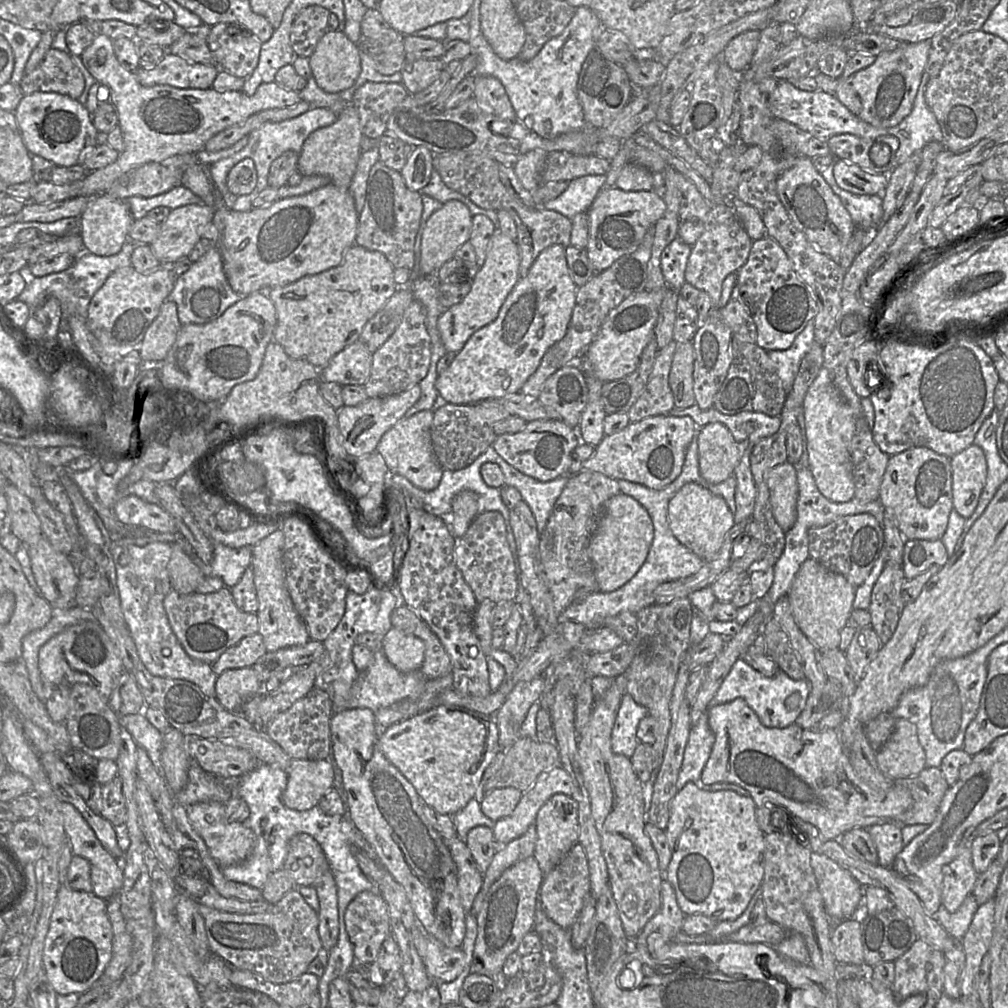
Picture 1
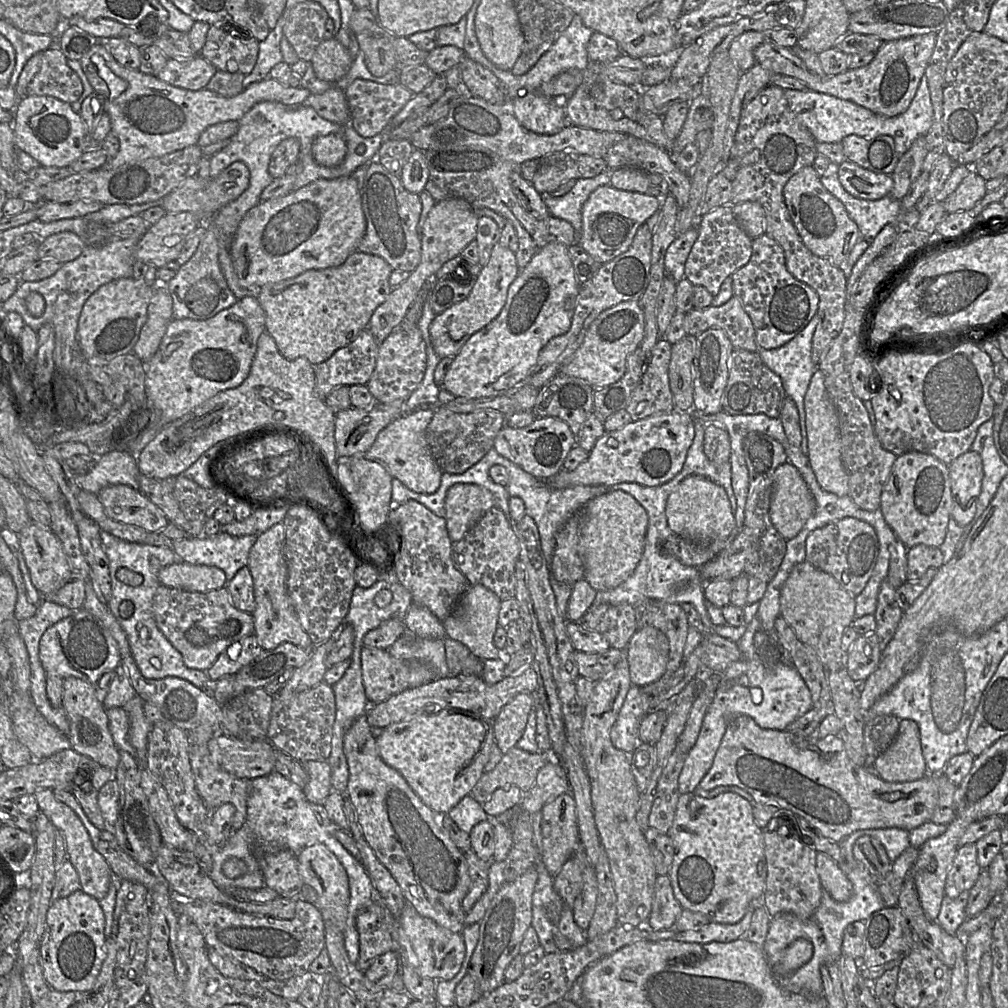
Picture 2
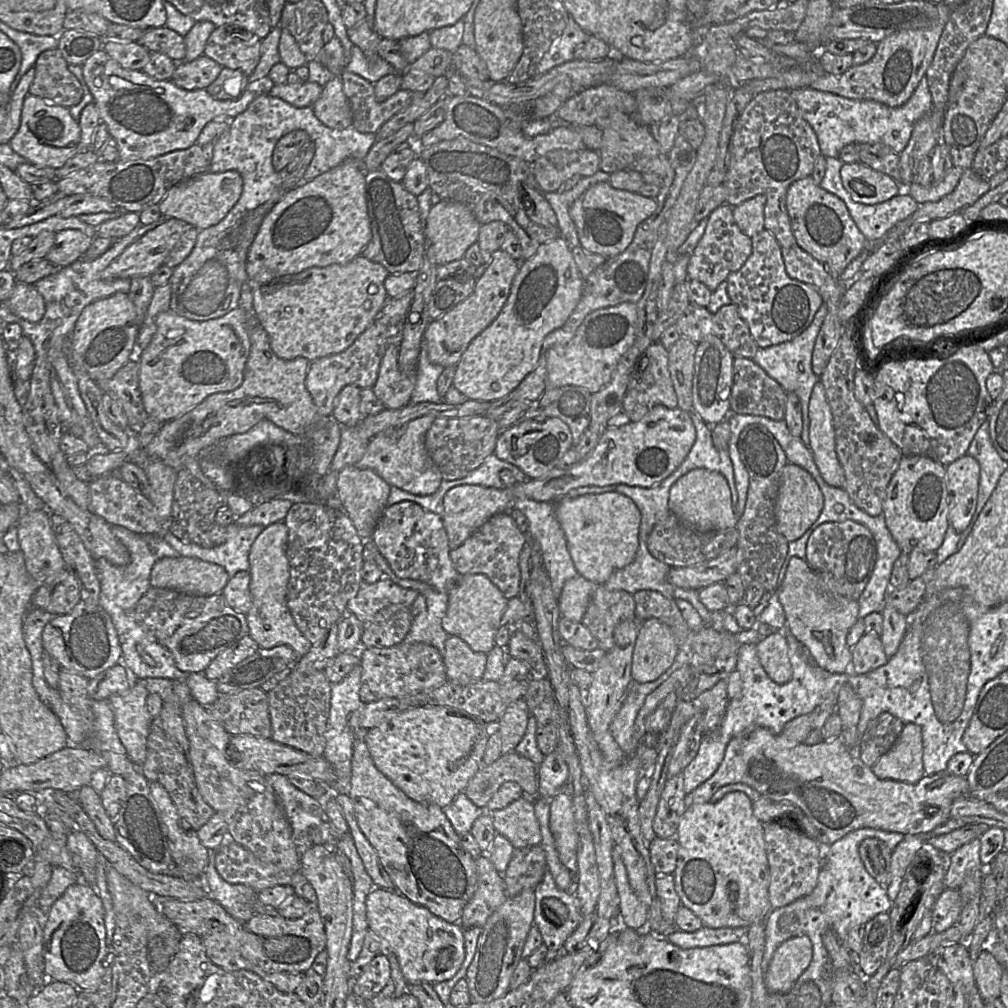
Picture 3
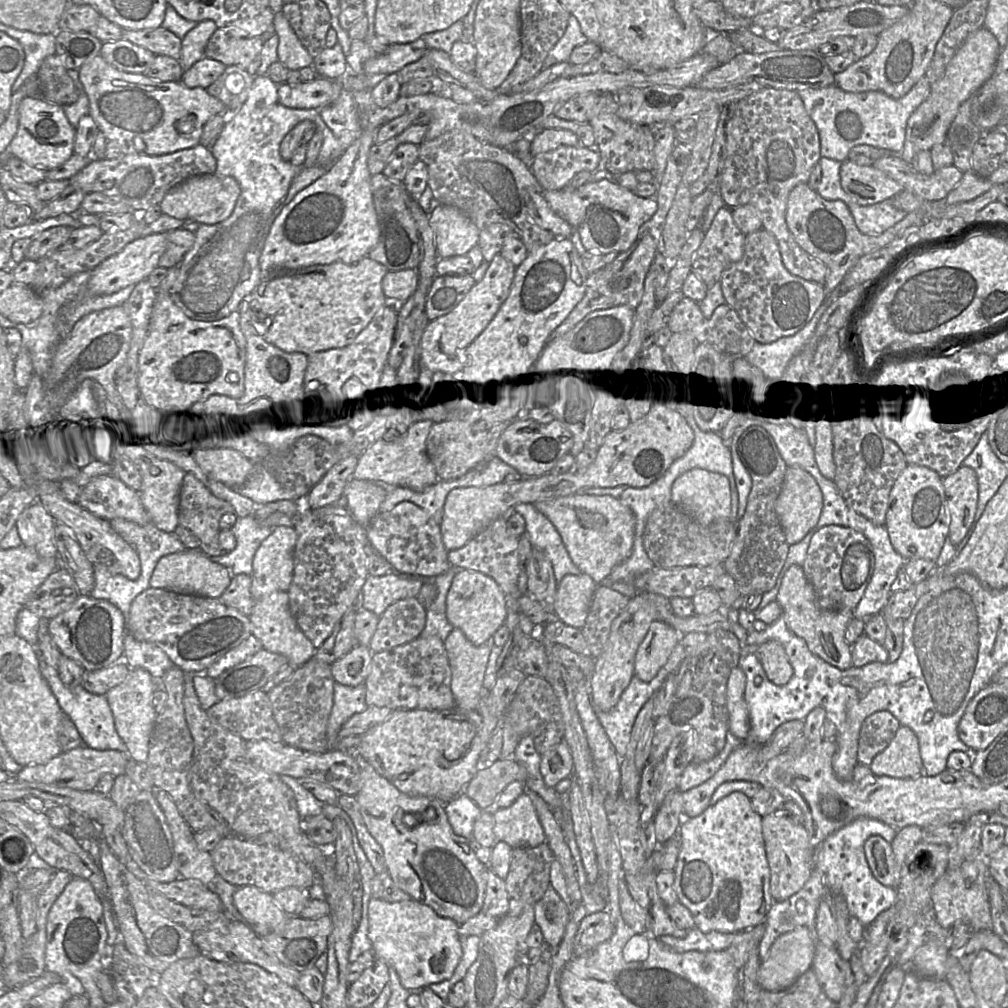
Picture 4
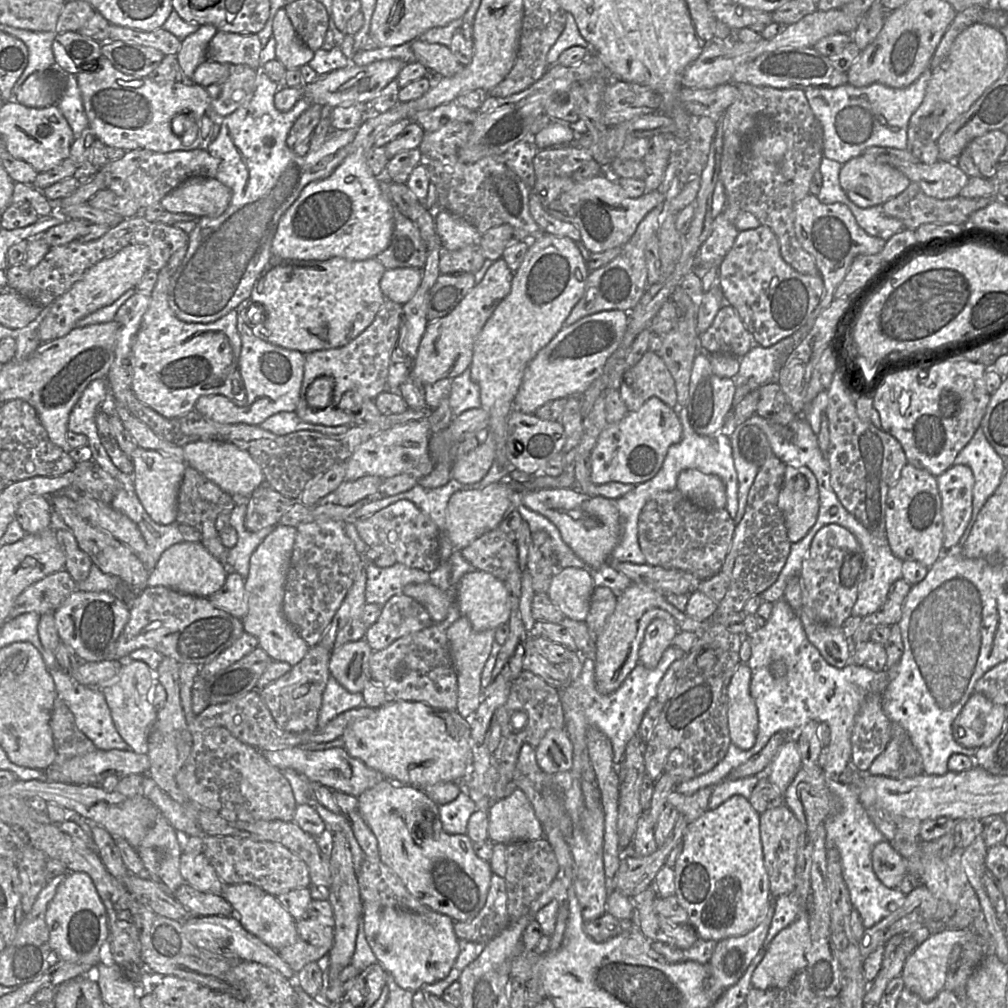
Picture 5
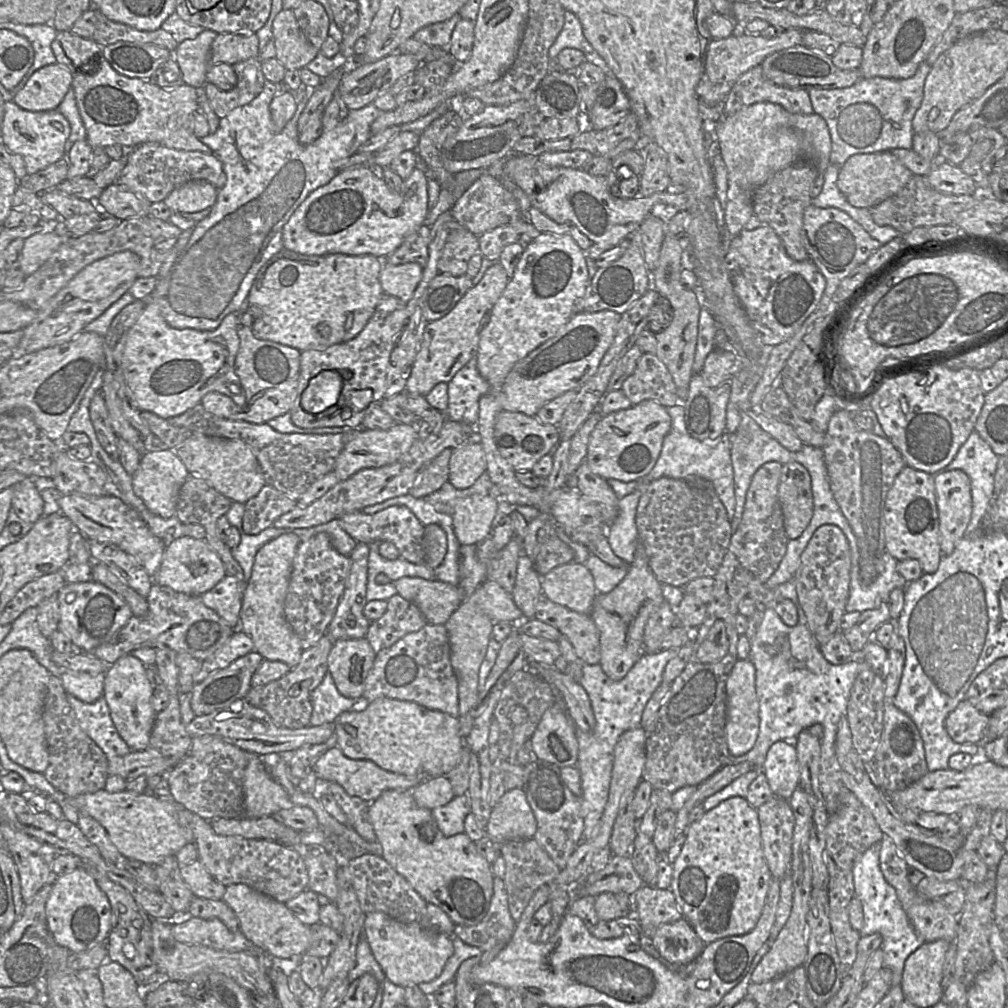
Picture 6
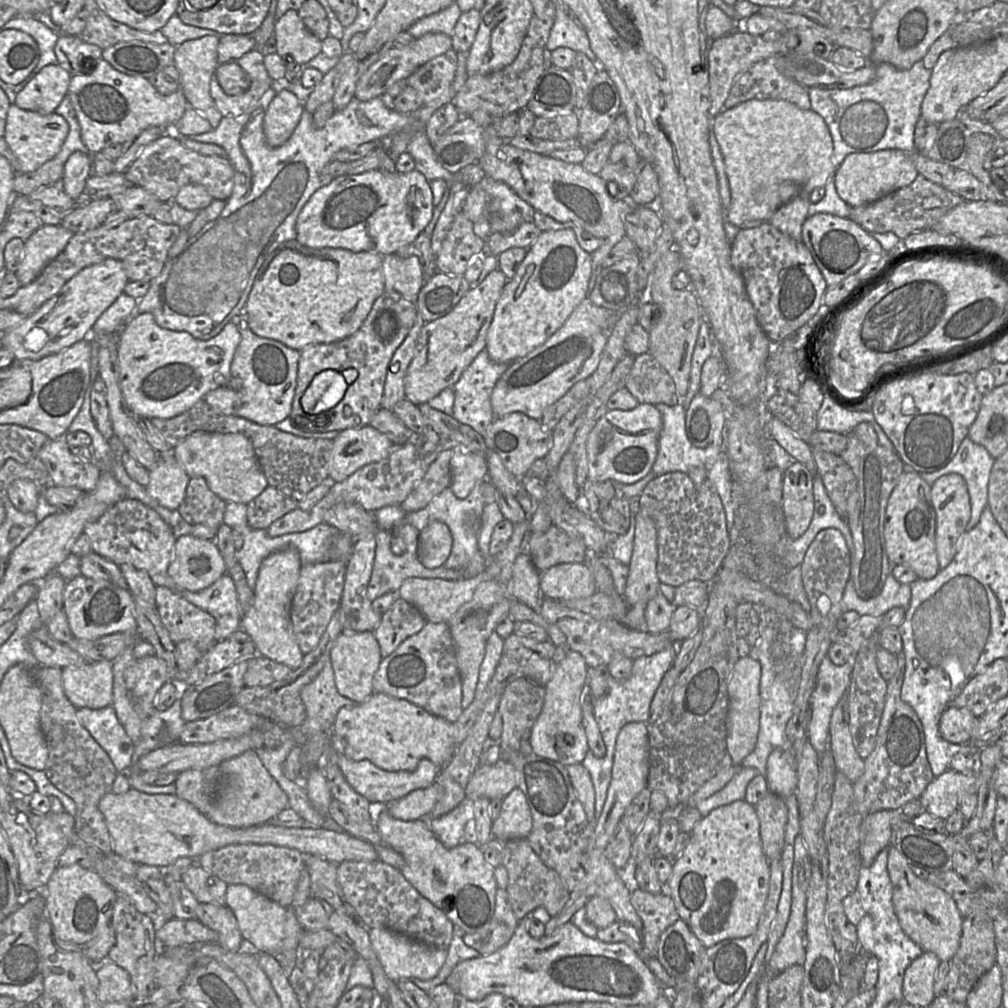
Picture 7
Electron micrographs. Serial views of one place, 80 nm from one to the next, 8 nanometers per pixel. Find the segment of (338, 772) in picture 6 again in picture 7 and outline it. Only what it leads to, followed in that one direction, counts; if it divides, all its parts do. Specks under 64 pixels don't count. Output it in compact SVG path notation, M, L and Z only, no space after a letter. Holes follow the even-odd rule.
M341 751L338 753L337 763L349 785L376 807L382 807L416 789L429 787L436 781L441 771L440 767L426 758L421 759L413 771L386 771L367 759L352 760Z

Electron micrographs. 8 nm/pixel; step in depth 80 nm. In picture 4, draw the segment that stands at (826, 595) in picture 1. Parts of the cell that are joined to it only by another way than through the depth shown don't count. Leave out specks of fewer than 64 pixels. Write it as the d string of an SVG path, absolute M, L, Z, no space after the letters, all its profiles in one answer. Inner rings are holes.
M792 565L787 570L776 601L783 610L788 628L805 640L813 654L840 670L846 670L852 666L851 645L845 640L845 630L848 623L853 619L853 611L850 609L824 610L820 608L814 589L807 580L802 566Z

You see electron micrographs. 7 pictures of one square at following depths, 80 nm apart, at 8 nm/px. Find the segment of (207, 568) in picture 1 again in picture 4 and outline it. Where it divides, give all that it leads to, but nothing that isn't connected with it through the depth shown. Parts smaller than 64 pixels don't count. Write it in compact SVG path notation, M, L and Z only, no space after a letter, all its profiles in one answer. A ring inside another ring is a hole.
M253 515L238 517L230 528L236 537L236 547L219 556L210 557L227 567L231 575L252 572L252 560L259 544L271 533L272 528L261 525Z

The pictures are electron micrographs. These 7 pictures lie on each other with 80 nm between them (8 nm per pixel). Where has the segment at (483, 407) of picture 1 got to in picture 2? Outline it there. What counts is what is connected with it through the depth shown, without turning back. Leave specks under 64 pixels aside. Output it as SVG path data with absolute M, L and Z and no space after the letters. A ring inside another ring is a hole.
M431 407L434 417L426 429L426 438L432 456L441 470L462 474L479 462L494 447L495 439L506 425L506 416L496 410L455 413L444 407Z

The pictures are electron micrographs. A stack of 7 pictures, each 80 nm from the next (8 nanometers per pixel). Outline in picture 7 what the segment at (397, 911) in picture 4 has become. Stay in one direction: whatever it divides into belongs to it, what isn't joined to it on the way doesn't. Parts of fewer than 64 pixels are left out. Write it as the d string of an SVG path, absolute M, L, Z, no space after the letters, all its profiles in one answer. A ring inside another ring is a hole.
M370 928L368 931L386 975L395 982L413 978L431 979L438 974L447 958L447 950L434 948L387 928Z

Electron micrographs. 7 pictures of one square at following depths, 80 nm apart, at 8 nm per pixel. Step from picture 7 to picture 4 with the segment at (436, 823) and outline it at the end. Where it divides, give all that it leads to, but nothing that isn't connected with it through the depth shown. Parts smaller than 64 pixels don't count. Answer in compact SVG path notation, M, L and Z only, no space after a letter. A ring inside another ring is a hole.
M463 791L444 804L448 822L458 836L472 838L475 820L483 811Z

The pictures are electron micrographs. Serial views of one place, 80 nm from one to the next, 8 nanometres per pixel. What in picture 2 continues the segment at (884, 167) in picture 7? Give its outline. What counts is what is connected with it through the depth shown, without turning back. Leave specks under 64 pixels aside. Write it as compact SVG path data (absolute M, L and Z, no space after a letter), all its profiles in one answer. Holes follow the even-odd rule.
M849 160L839 165L838 178L848 193L861 199L878 200L893 188L891 175L875 173Z

